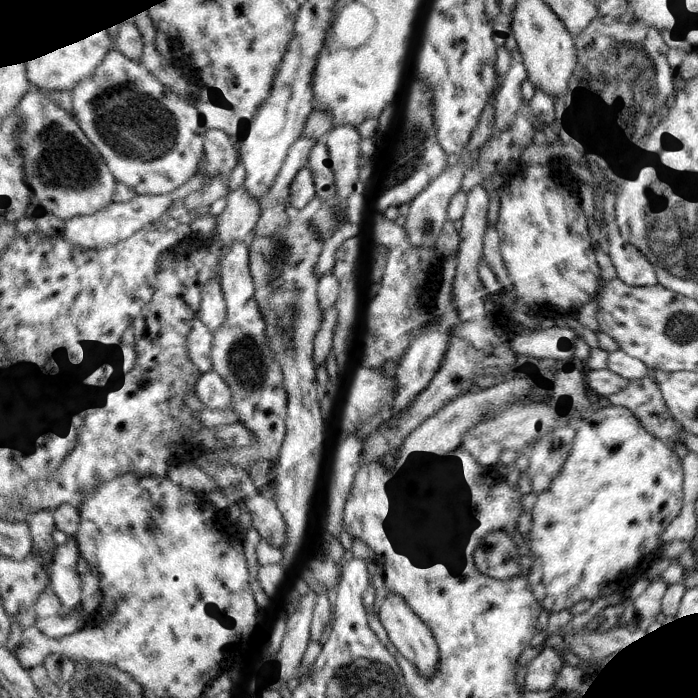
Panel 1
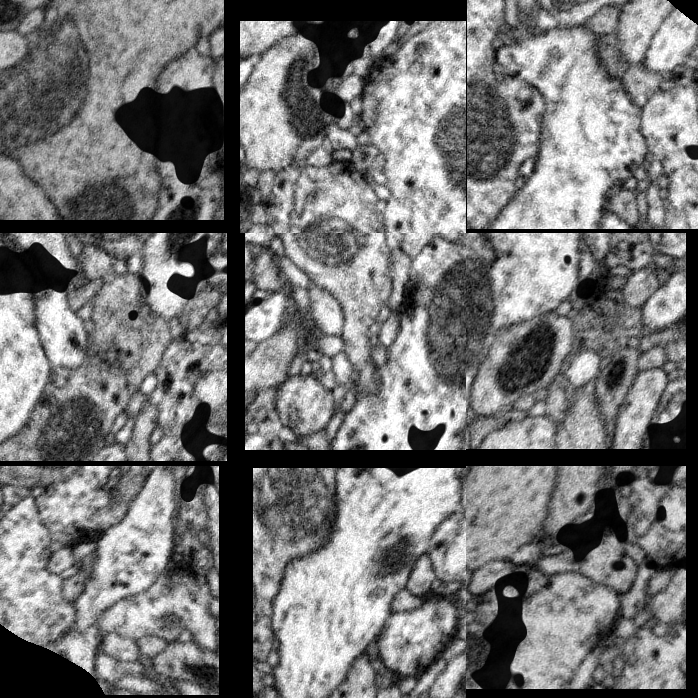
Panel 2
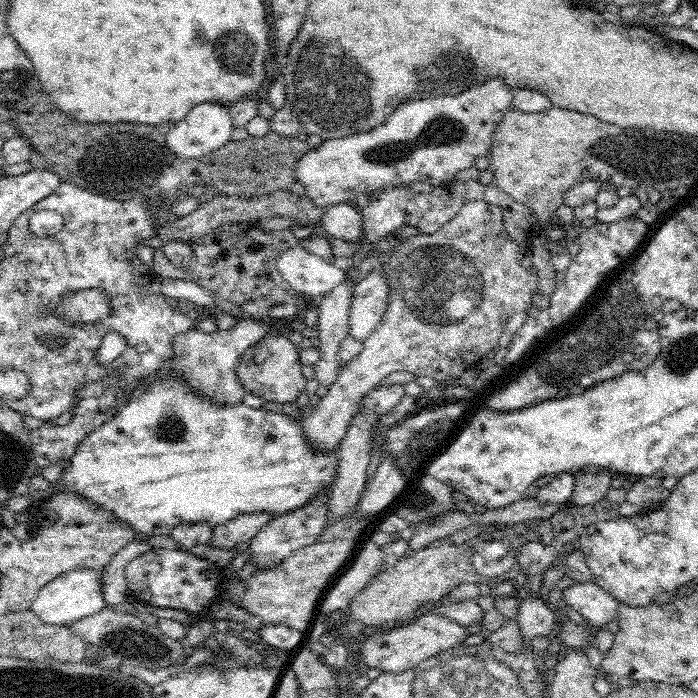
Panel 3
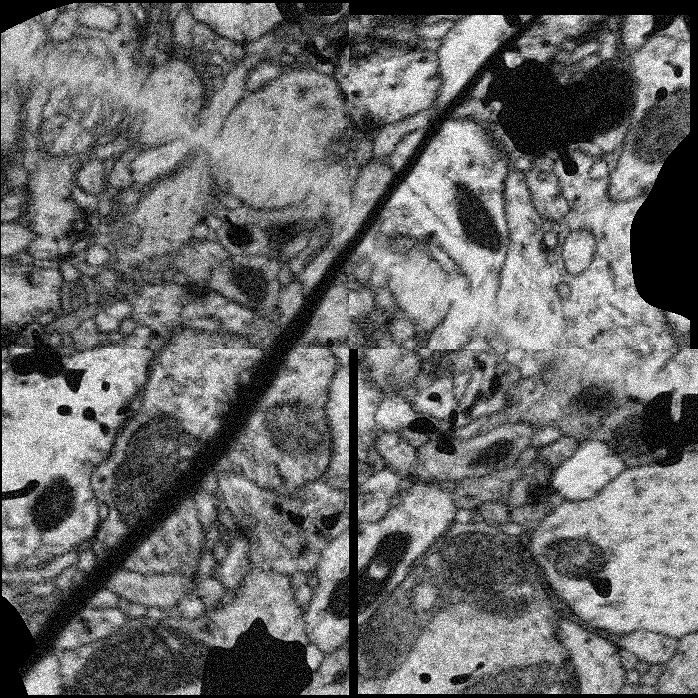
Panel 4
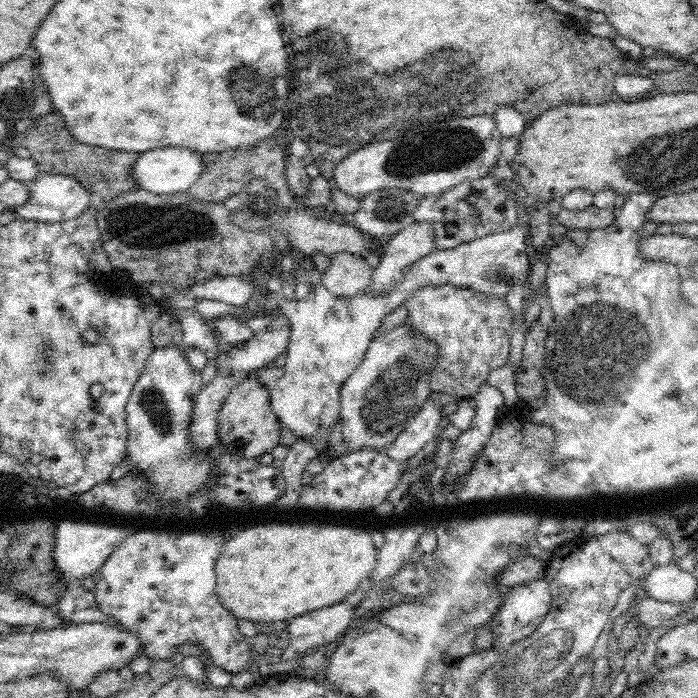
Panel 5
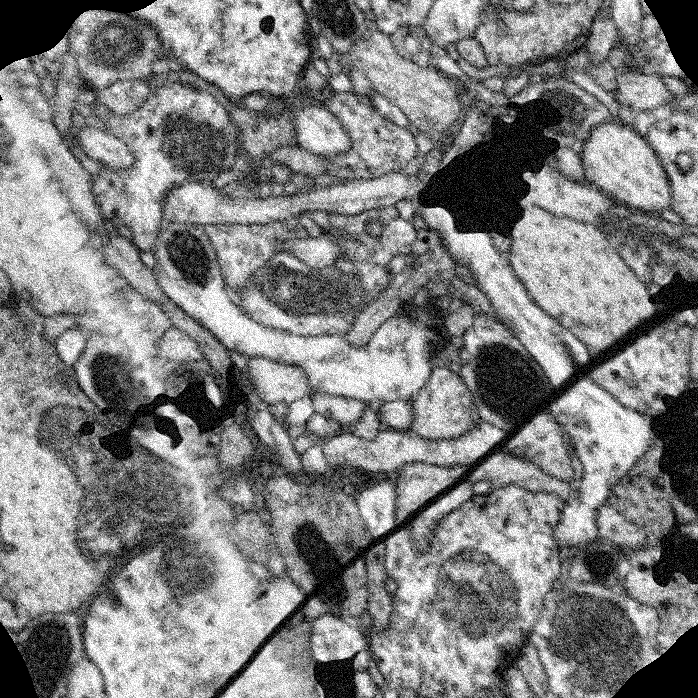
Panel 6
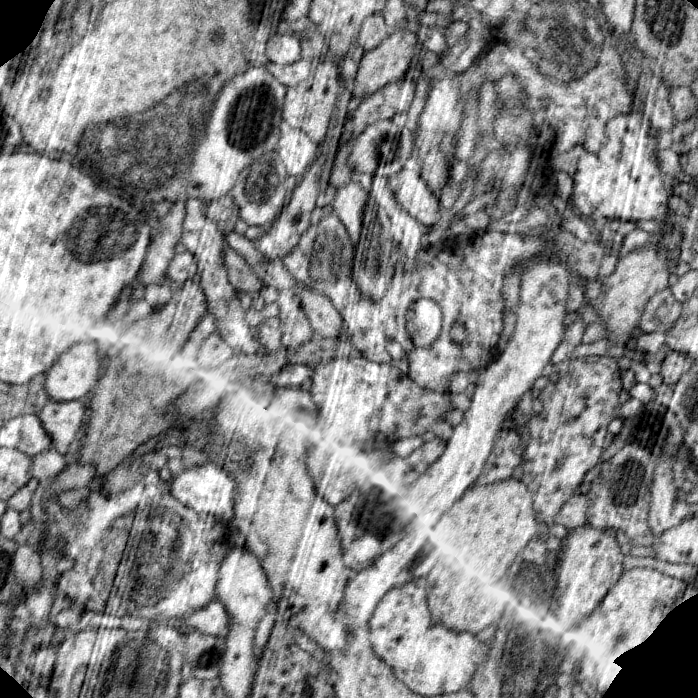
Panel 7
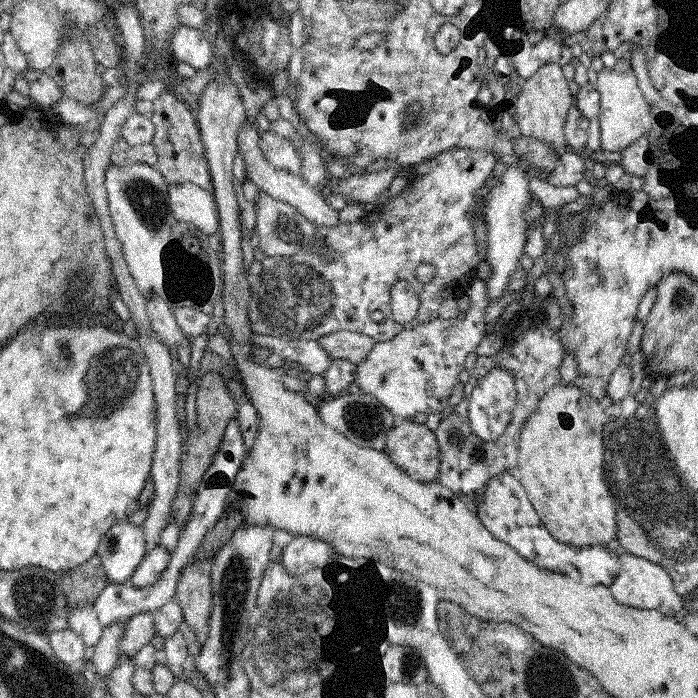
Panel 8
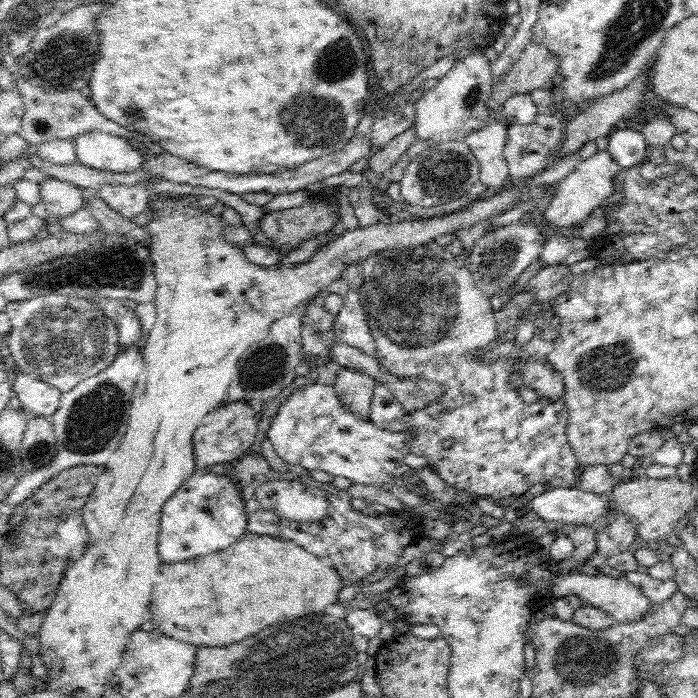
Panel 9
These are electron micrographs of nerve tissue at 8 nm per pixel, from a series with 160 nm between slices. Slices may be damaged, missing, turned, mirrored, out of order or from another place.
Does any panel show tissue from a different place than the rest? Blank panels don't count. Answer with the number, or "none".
1

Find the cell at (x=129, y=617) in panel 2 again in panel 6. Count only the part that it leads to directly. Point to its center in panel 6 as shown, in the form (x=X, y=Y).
(x=462, y=608)

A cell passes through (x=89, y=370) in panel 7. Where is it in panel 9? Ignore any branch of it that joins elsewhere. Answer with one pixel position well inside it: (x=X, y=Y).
(x=100, y=152)

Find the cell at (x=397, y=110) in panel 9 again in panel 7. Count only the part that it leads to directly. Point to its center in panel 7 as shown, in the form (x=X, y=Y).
(x=202, y=238)

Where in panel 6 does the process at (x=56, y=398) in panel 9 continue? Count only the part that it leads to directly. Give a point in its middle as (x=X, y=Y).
(x=608, y=437)

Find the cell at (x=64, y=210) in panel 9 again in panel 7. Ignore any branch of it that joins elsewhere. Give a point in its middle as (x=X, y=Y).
(x=8, y=469)

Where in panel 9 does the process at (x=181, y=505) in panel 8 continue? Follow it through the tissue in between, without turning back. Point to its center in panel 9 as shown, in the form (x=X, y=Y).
(x=288, y=229)

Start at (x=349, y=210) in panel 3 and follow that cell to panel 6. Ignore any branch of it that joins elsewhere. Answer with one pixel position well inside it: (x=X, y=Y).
(x=274, y=382)

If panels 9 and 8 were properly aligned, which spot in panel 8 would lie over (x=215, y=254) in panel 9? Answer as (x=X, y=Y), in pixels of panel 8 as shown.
(x=239, y=476)

